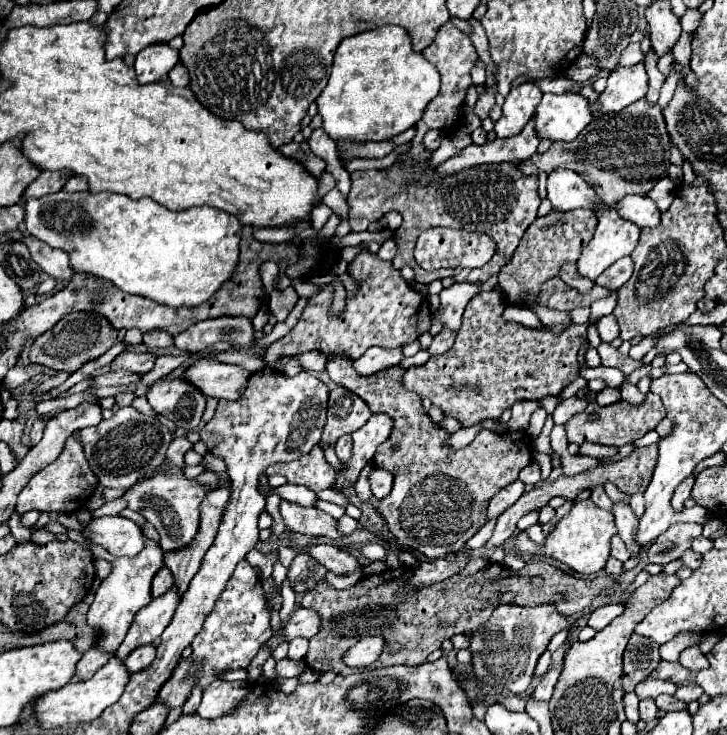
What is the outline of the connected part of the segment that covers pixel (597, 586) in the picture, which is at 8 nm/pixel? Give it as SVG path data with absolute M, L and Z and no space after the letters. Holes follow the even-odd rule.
M529 560L519 572L513 572L503 564L489 564L471 576L457 574L453 578L447 578L445 582L423 586L413 596L397 598L397 592L409 584L413 570L413 566L401 566L395 570L385 570L377 576L363 576L355 586L347 590L335 590L327 582L319 582L313 590L309 590L299 600L299 606L313 608L319 614L321 630L313 638L309 638L309 652L305 656L305 664L319 674L331 670L341 676L365 672L367 668L345 666L341 658L361 638L381 636L385 640L385 646L381 656L373 662L373 668L397 664L417 666L423 664L431 652L439 650L443 640L455 634L471 636L489 620L493 608L497 608L499 604L553 604L561 616L569 618L587 610L595 596L603 594L605 590L615 590L617 586L615 580L609 576L575 578L545 560ZM535 576L543 578L541 586L531 584Z

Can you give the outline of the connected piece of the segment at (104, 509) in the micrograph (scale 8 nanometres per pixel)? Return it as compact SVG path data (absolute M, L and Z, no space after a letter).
M115 498L115 500L111 500L111 502L107 502L105 506L101 506L99 510L95 510L93 512L93 516L105 516L105 514L117 514L121 510L121 498Z

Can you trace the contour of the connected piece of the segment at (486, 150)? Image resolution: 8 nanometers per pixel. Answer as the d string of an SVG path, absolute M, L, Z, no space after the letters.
M531 120L519 134L511 138L503 138L503 140L495 138L493 142L487 142L483 146L477 144L467 146L455 158L449 158L436 167L435 179L481 164L493 164L493 162L521 164L535 154L537 146L539 146L539 138L537 134L533 134L533 120Z

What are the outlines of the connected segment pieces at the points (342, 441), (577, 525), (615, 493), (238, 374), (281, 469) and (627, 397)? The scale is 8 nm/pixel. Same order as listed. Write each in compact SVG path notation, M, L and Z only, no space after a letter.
M341 436L335 444L335 452L337 452L337 458L345 462L345 458L349 458L351 454L351 436Z
M583 500L583 502L573 504L569 514L559 520L555 530L547 536L545 546L537 546L525 534L519 534L515 538L515 550L517 552L529 552L529 554L537 552L539 556L555 558L555 560L567 564L569 568L573 568L575 572L589 576L589 574L597 574L603 570L603 566L609 558L609 540L613 534L617 534L613 514L609 510L593 506L593 502L589 502L589 500Z
M607 481L604 484L606 494L613 502L627 502L629 503L629 496L621 492L613 483Z
M215 358L197 360L181 376L201 394L217 400L237 400L247 386L249 372L235 364L223 364Z
M315 446L309 454L301 456L299 460L293 460L289 464L275 464L269 466L269 474L281 474L287 478L289 484L303 484L313 492L331 488L335 468L325 460L321 446Z
M625 380L623 386L621 386L621 396L623 396L623 400L629 402L629 404L641 404L641 402L645 400L645 394L641 394L641 392L637 390L637 386L635 386L635 384L629 384L627 380Z

